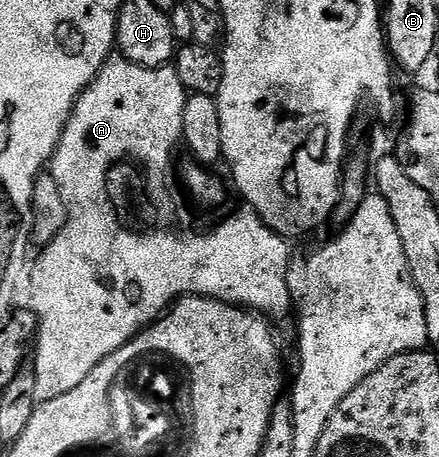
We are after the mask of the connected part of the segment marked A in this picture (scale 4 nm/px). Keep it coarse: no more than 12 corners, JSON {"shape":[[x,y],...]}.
{"shape":[[112,59],[50,172],[31,262],[40,401],[181,297],[284,317],[251,207],[180,226],[175,68]]}

